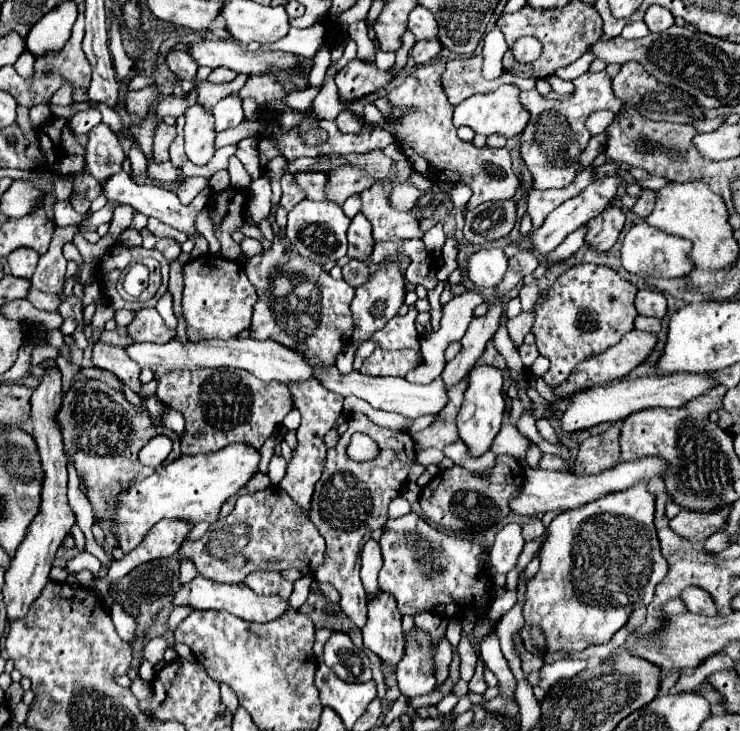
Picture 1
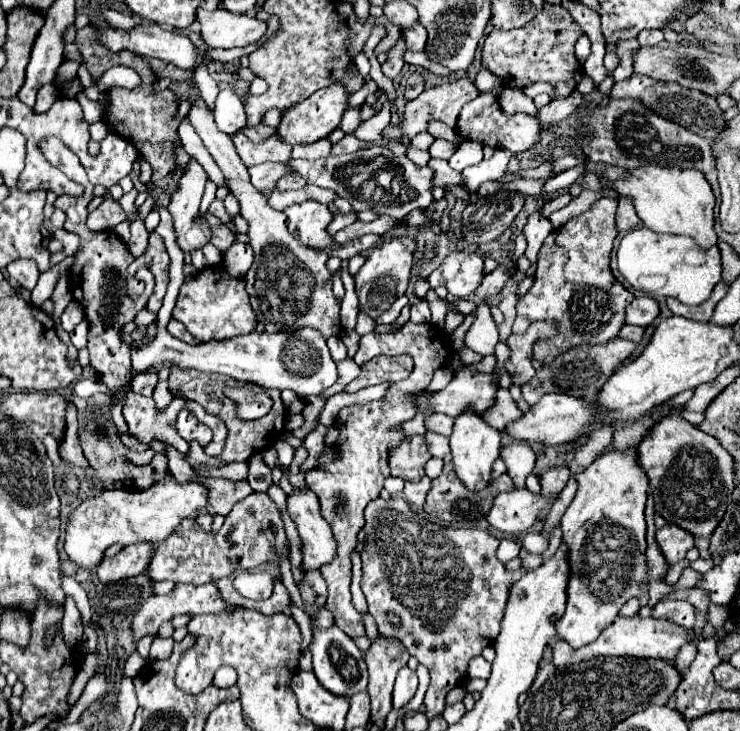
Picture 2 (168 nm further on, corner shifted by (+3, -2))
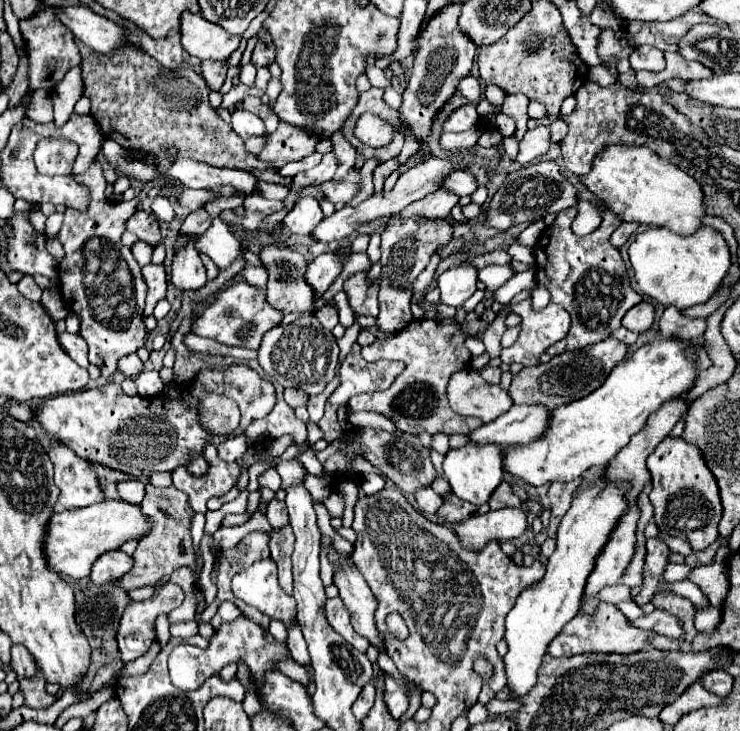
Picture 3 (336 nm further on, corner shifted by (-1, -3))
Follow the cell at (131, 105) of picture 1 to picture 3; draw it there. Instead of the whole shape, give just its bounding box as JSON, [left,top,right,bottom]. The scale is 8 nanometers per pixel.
[75,38,293,186]

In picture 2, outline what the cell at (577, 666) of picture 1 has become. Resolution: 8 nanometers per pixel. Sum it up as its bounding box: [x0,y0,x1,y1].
[551,615,689,667]

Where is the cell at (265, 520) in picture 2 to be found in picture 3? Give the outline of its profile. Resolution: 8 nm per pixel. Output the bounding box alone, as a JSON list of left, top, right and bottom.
[117,484,201,590]

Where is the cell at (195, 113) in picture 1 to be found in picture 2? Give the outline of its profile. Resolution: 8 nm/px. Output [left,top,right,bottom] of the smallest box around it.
[167,159,211,253]

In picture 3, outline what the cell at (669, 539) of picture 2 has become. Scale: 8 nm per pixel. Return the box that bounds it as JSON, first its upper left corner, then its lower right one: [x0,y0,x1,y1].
[635,536,669,604]

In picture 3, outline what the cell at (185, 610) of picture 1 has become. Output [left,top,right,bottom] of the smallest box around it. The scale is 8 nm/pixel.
[171,620,197,638]

